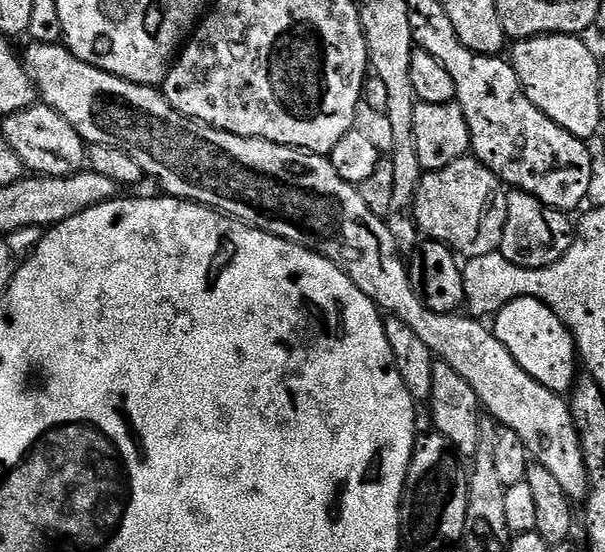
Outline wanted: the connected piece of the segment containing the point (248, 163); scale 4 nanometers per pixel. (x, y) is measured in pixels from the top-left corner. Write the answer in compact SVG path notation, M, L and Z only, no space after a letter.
M30 42L28 46L23 51L23 62L37 85L44 106L59 112L81 134L86 144L126 151L139 163L149 179L157 179L166 196L202 203L204 207L240 219L250 227L258 227L260 231L283 237L308 251L327 257L327 261L334 263L386 316L394 315L399 317L399 321L406 322L426 343L427 349L431 349L433 356L451 365L451 369L455 369L455 373L459 373L459 377L463 377L463 381L475 389L482 408L502 428L519 435L532 462L547 469L560 482L563 493L573 505L584 504L589 498L589 470L583 461L583 440L573 424L569 403L527 374L484 322L465 313L435 313L427 309L411 285L406 260L399 254L386 220L375 217L375 213L367 209L356 186L343 181L326 156L313 155L297 147L284 147L266 139L239 137L235 133L220 131L183 117L183 113L173 108L158 88L120 79L79 61L79 57L72 55L68 47L61 43Z

